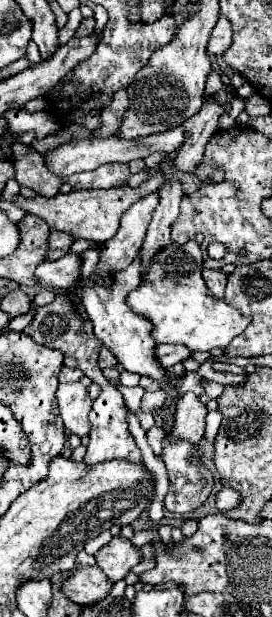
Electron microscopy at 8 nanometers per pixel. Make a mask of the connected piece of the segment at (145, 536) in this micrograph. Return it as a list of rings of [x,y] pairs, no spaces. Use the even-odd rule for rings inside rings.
[[[148,530],[148,531],[139,531],[135,532],[132,538],[130,539],[134,545],[137,547],[142,547],[143,545],[149,543],[150,541],[161,541],[161,538],[157,530]]]

